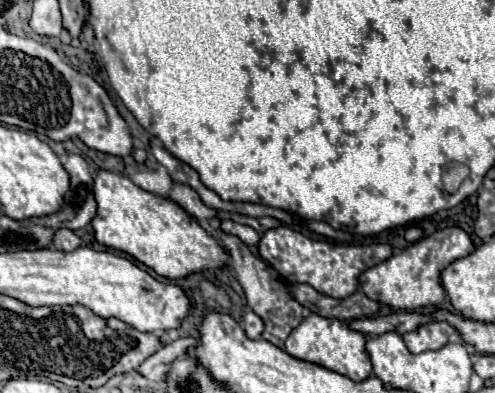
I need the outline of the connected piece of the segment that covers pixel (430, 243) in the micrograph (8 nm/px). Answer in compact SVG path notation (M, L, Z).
M444 228L424 240L410 244L406 250L390 256L388 260L364 270L360 274L362 292L376 302L388 304L396 310L416 310L424 306L440 306L444 300L444 288L440 284L440 272L456 258L464 258L474 250L470 236L462 228Z

